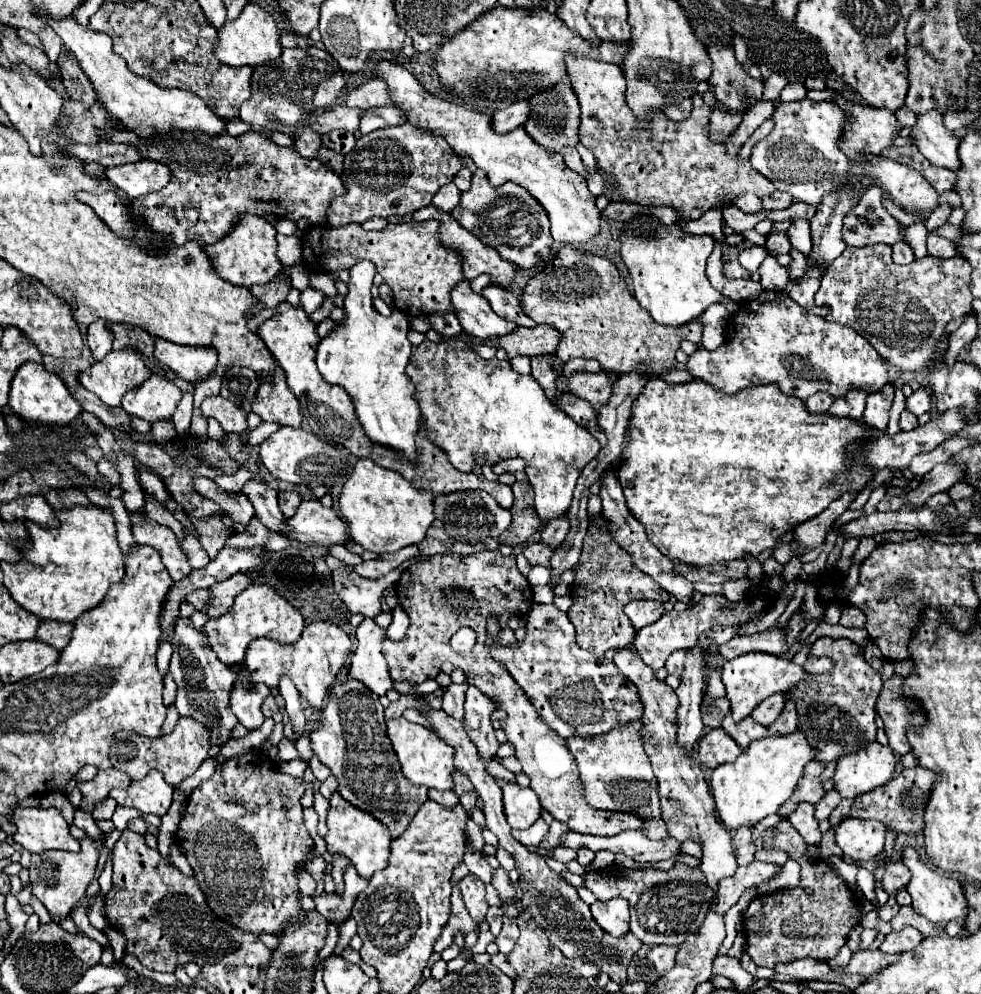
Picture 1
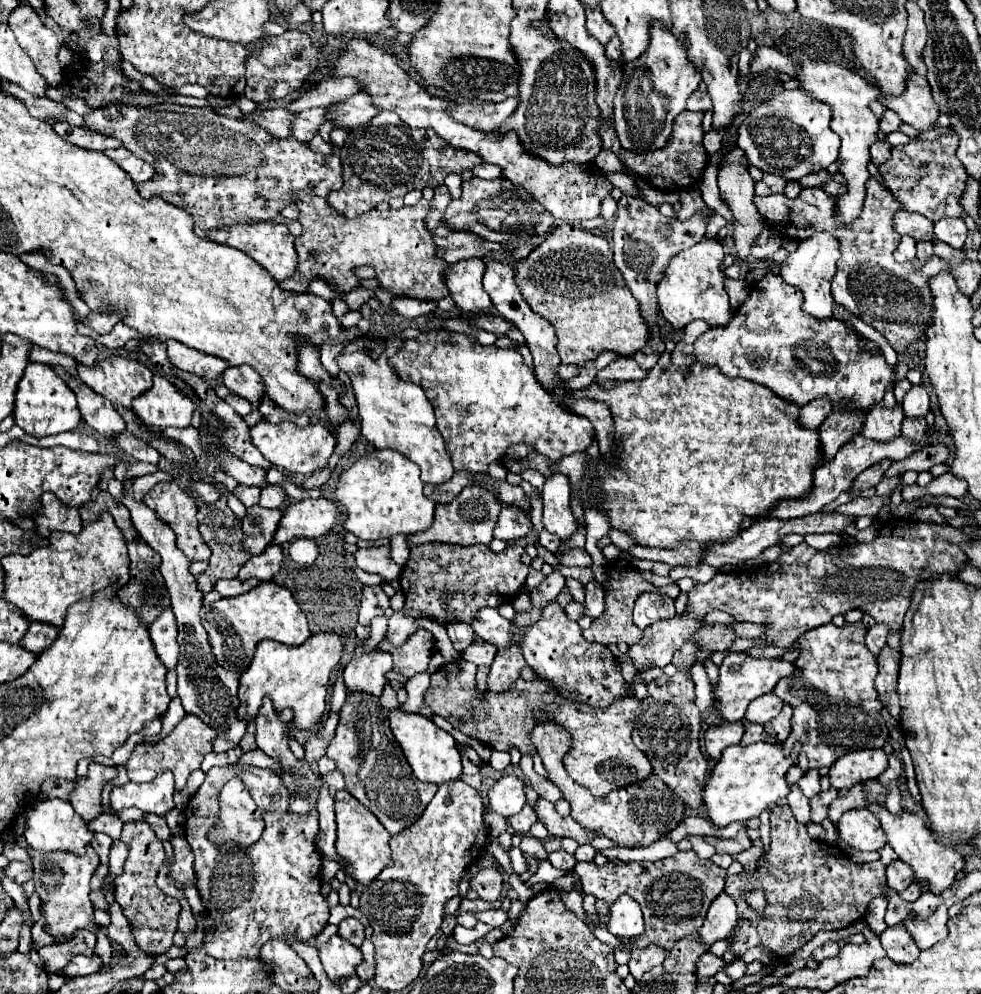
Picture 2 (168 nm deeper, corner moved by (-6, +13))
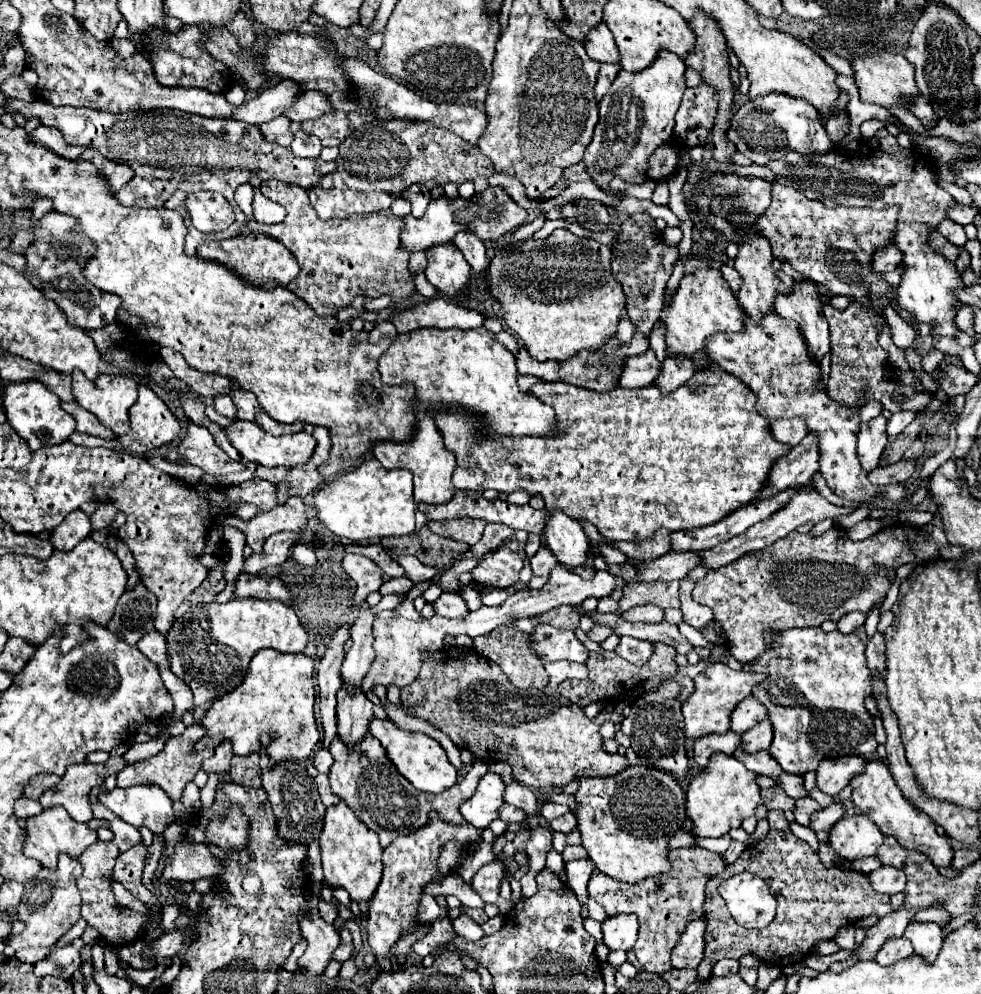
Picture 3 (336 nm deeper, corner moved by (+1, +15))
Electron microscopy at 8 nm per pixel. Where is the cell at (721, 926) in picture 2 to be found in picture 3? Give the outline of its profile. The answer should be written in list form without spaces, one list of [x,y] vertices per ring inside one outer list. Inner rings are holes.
[[[702,918],[688,924],[682,938],[672,950],[672,968],[676,970],[698,968],[704,952],[704,930],[706,930],[706,920]]]

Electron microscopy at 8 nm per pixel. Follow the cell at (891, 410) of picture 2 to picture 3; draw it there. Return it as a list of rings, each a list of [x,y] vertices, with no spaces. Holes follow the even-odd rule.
[[[882,416],[874,418],[868,426],[860,426],[858,432],[858,458],[866,472],[878,466],[878,460],[888,444],[888,436],[884,436],[886,420]]]

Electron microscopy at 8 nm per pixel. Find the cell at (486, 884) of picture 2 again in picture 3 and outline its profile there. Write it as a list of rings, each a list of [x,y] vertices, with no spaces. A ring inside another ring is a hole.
[[[500,860],[496,862],[490,862],[486,866],[482,866],[474,880],[472,880],[472,886],[474,890],[482,896],[484,902],[490,902],[490,904],[496,904],[498,900],[498,892],[500,892],[500,886],[502,886],[502,880],[506,878],[506,870],[504,870],[504,864]]]

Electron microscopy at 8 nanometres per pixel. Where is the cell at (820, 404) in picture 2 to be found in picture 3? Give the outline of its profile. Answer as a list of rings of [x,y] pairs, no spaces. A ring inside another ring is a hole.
[[[796,418],[796,420],[772,420],[768,430],[774,436],[774,440],[778,440],[786,446],[796,446],[806,436],[804,420],[800,420],[800,418]]]

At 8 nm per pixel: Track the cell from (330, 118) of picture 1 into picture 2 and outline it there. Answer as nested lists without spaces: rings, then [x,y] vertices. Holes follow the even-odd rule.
[[[311,108],[305,112],[299,112],[299,118],[295,118],[295,138],[301,142],[309,142],[313,136],[319,134],[319,128],[327,120],[325,108]]]

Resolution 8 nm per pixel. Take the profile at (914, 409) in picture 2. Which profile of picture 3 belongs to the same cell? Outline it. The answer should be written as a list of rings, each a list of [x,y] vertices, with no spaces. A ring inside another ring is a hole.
[[[896,412],[896,414],[892,414],[892,418],[888,420],[888,426],[886,426],[888,436],[896,438],[912,422],[912,416],[916,416],[916,412]]]

